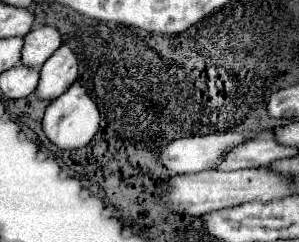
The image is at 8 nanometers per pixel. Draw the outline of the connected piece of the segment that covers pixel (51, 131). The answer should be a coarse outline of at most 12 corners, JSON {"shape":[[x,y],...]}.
{"shape":[[78,82],[46,108],[42,130],[62,150],[98,132],[98,106]]}

